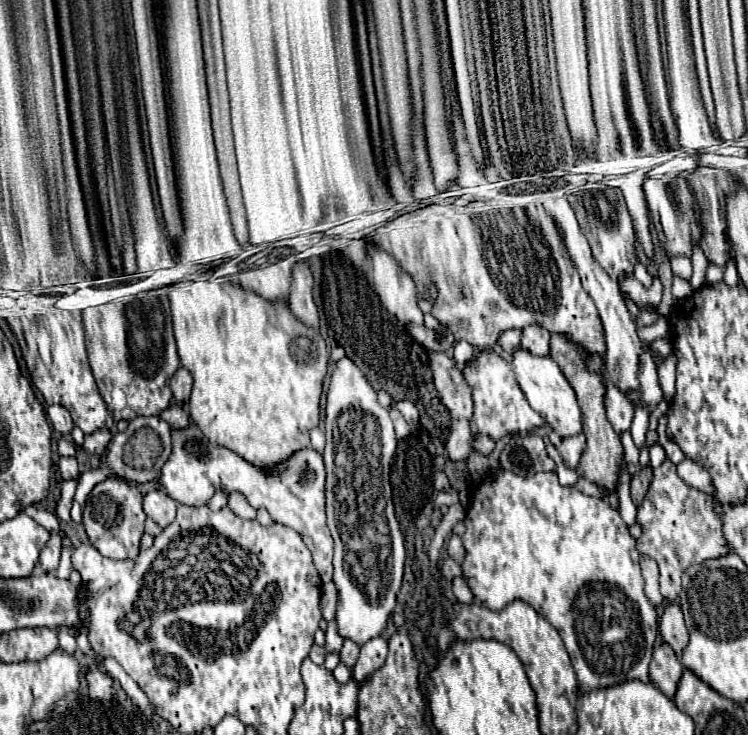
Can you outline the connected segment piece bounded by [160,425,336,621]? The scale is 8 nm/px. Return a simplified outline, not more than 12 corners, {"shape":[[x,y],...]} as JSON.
{"shape":[[196,425],[172,431],[160,485],[182,505],[218,489],[296,529],[336,613],[334,543],[322,455],[306,447],[262,469],[210,445]]}

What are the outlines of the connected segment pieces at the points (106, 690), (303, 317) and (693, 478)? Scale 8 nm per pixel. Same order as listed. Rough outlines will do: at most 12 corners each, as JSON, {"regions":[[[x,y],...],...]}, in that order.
{"regions":[[[92,669],[88,675],[90,697],[112,701],[112,679]],[[308,263],[292,271],[290,311],[318,329],[318,307],[312,297],[314,277]],[[696,461],[678,463],[686,485],[714,495],[710,475]]]}

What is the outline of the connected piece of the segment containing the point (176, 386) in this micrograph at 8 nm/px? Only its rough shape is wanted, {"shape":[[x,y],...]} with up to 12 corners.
{"shape":[[180,367],[170,379],[176,403],[184,405],[192,391],[192,377]]}

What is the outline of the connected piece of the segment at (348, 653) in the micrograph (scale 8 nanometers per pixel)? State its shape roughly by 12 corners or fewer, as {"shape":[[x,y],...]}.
{"shape":[[352,639],[344,641],[340,651],[342,663],[352,669],[358,661],[360,645]]}

